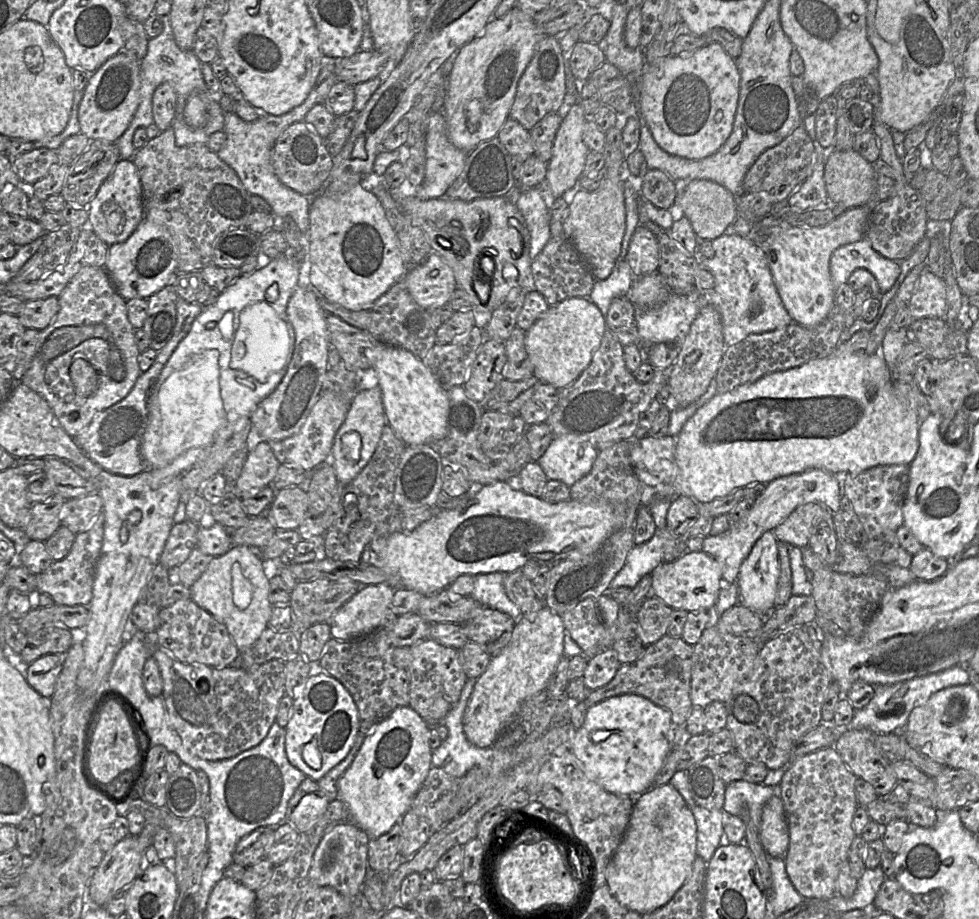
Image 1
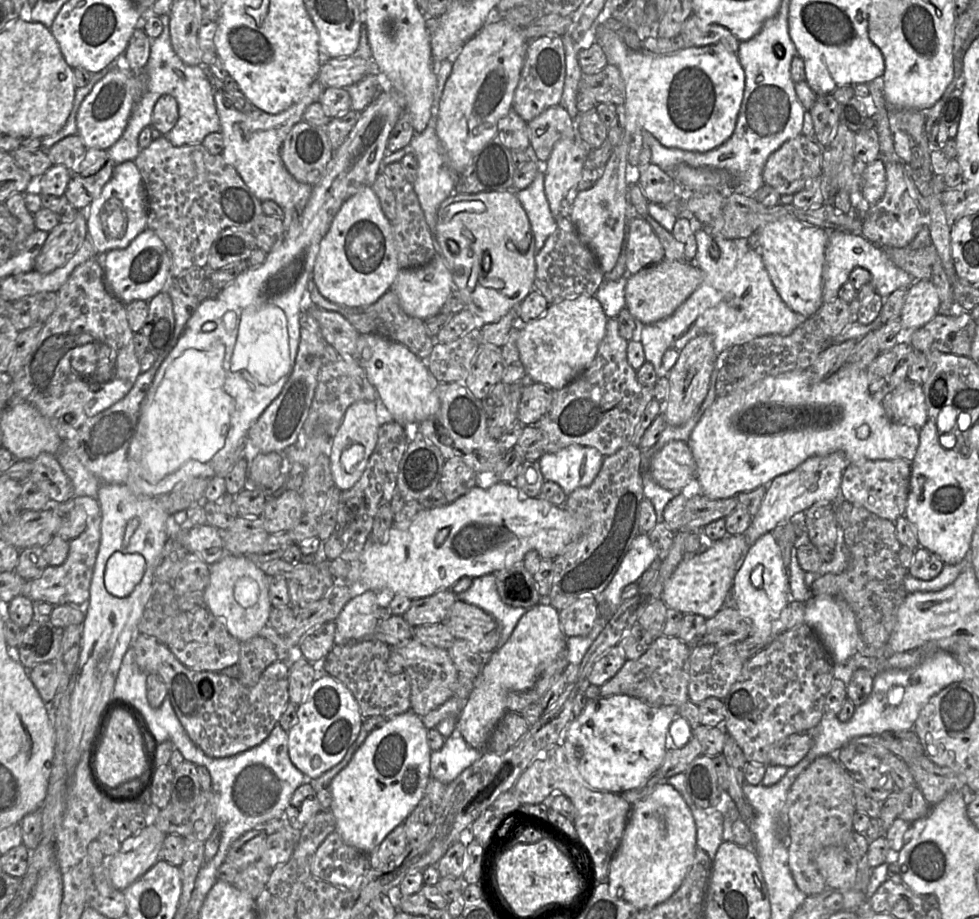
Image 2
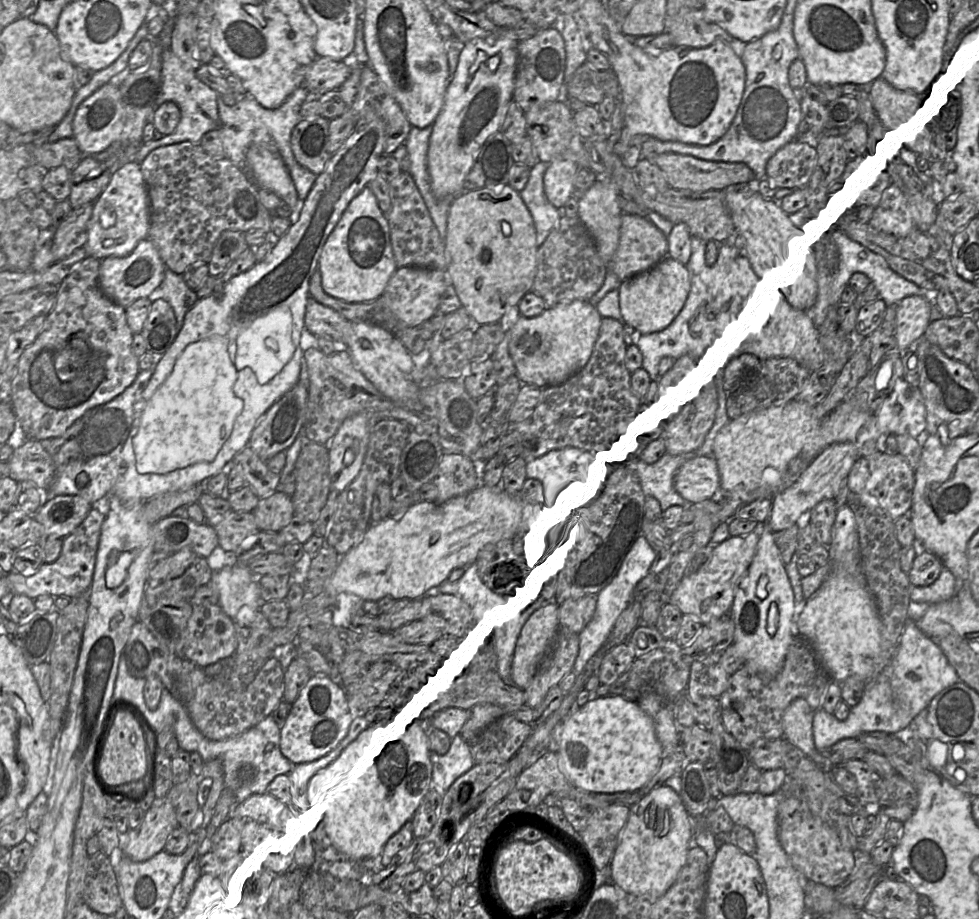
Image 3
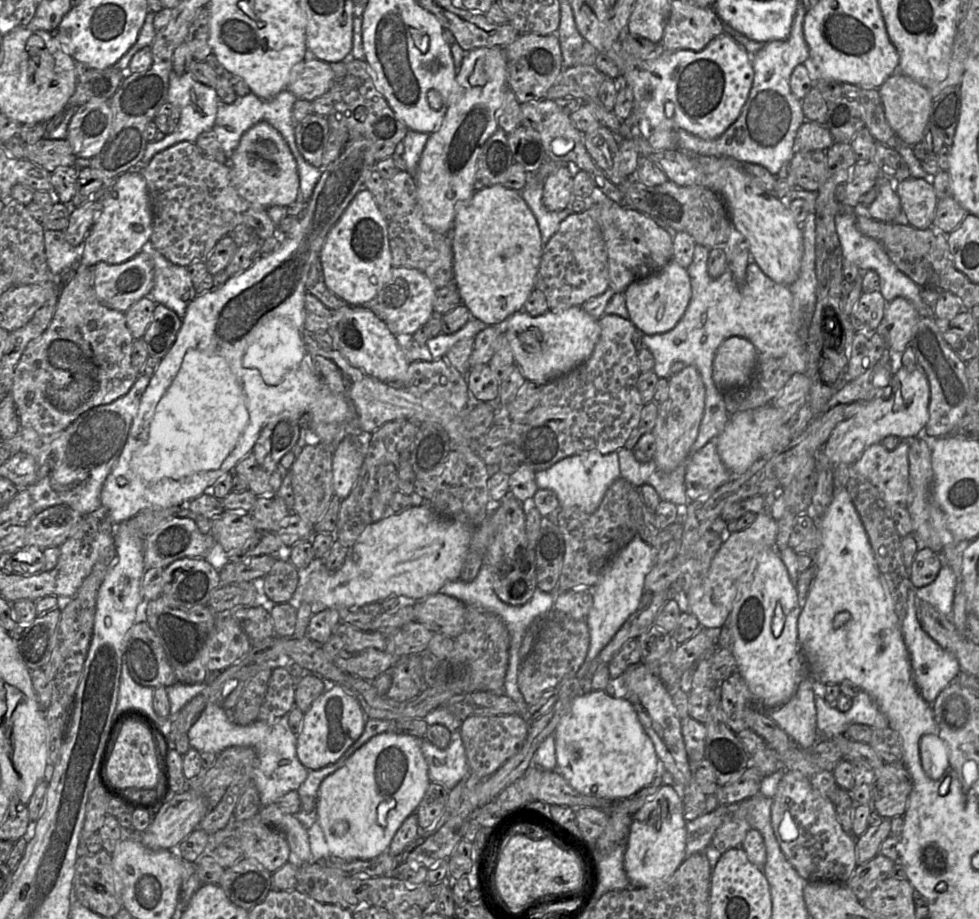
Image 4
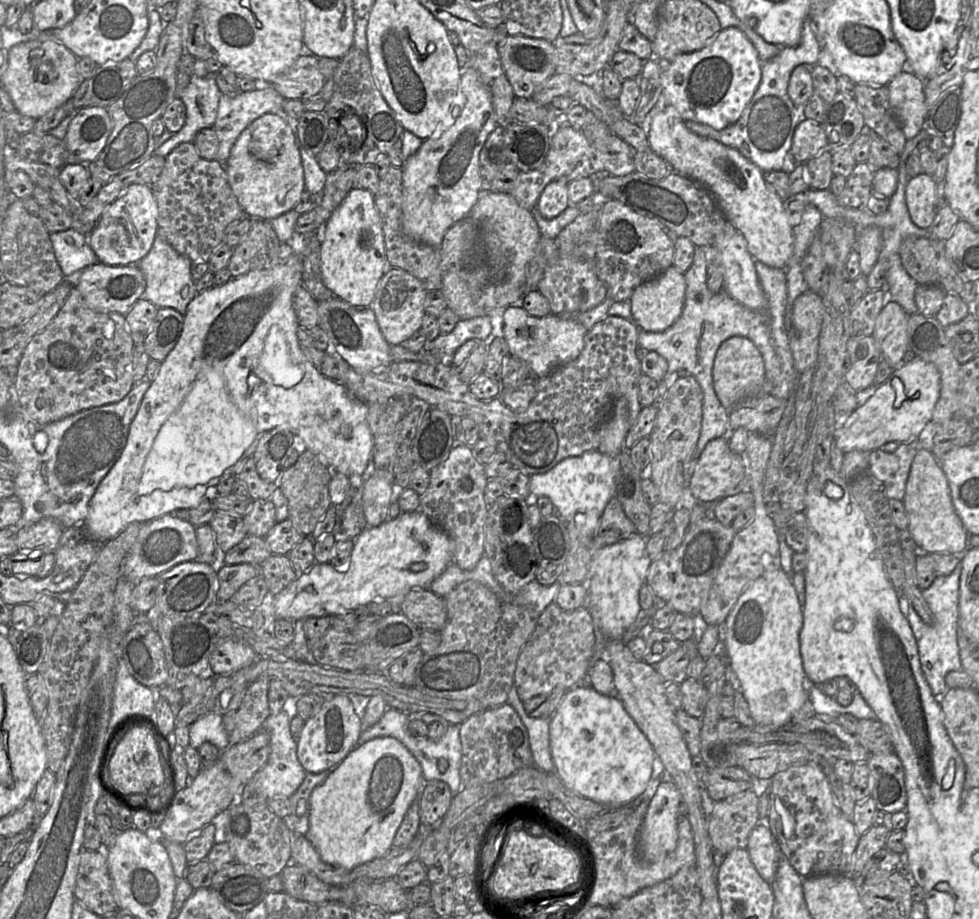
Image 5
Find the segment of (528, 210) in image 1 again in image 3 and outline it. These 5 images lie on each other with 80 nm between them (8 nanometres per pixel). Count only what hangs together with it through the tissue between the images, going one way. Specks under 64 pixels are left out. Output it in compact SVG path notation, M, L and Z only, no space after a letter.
M539 162L531 168L529 180L519 192L533 218L538 247L542 246L563 216L561 210L549 203L544 193L544 174L547 167L548 164Z

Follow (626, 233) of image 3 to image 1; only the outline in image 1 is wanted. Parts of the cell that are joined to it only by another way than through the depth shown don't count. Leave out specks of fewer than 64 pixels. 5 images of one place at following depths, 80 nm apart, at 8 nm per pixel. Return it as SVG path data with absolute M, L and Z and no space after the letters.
M641 224L636 227L632 235L626 261L634 278L658 271L660 263L659 242L655 235Z

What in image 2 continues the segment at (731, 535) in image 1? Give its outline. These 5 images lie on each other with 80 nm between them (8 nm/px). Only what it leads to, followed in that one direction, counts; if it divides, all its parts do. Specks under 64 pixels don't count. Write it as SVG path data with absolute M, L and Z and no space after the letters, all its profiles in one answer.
M838 451L826 456L809 457L796 469L775 477L765 492L759 510L743 532L748 547L763 534L787 523L794 514L810 508L814 503L821 500L832 502L840 490L843 473L849 464L845 454Z

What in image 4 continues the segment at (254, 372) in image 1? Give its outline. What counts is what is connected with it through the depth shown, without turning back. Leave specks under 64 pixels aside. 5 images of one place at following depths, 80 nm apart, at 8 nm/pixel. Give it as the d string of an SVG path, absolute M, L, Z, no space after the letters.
M273 318L256 330L255 342L250 344L243 356L244 368L257 369L263 381L267 385L279 384L287 372L290 372L296 364L292 364L293 356L305 356L305 346L302 336L289 321L283 318Z

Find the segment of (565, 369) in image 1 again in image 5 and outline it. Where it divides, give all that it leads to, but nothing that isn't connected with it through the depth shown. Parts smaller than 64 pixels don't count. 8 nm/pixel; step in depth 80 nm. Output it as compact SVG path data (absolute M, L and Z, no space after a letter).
M509 306L504 313L503 331L509 354L524 361L531 374L541 378L580 355L588 330L567 315L551 313L537 318L530 316L522 307Z

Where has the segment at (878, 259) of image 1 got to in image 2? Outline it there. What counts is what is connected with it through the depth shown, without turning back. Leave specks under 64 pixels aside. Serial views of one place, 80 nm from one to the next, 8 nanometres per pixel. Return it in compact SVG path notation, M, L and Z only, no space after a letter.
M833 230L833 231L829 231L828 240L827 240L826 249L825 249L825 261L824 261L823 270L822 270L822 300L823 300L823 304L829 303L829 302L838 298L838 291L839 291L840 287L848 281L851 271L856 267L864 268L871 274L871 284L874 286L876 293L883 299L883 305L884 305L885 299L887 299L895 290L900 289L900 288L909 288L915 281L915 279L911 275L909 275L907 272L905 272L904 270L897 267L887 257L886 253L883 251L882 248L869 242L863 235L854 235L851 233Z

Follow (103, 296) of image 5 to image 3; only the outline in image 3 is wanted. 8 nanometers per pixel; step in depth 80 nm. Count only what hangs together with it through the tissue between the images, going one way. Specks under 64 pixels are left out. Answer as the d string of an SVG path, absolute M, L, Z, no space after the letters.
M145 238L125 257L106 257L99 267L99 287L103 294L126 308L139 298L148 297L161 284L166 266L153 243Z

